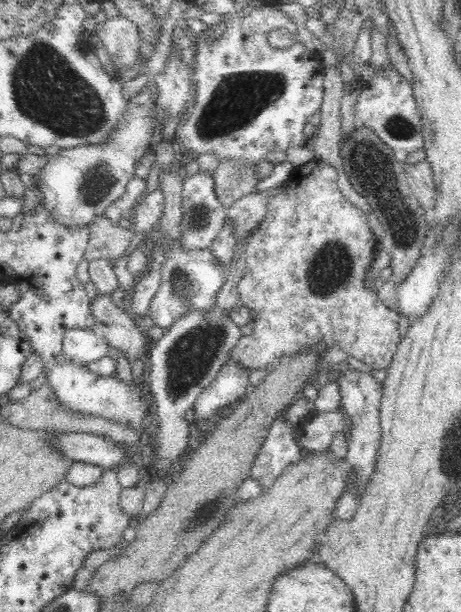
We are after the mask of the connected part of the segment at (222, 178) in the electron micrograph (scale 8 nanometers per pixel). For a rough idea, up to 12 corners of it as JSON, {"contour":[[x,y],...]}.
{"contour":[[224,160],[213,173],[229,209],[256,192],[256,164]]}

